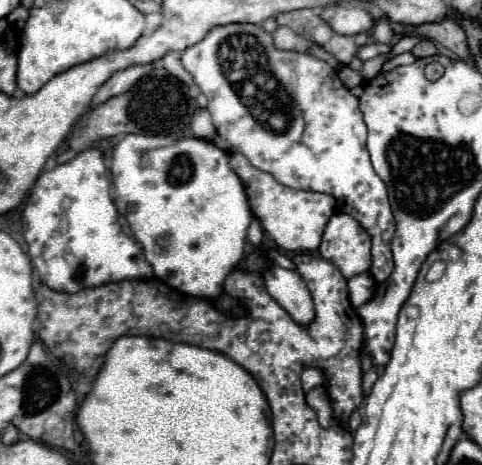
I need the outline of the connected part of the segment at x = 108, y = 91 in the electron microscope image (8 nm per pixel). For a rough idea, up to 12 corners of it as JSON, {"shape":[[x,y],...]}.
{"shape":[[131,66],[99,88],[89,108],[125,94],[153,66]]}

